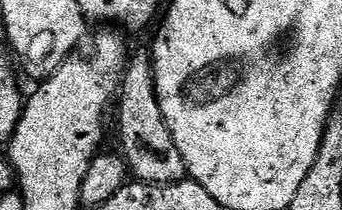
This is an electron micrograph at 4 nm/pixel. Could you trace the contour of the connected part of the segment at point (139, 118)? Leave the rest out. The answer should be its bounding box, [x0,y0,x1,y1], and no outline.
[116,50,187,185]

